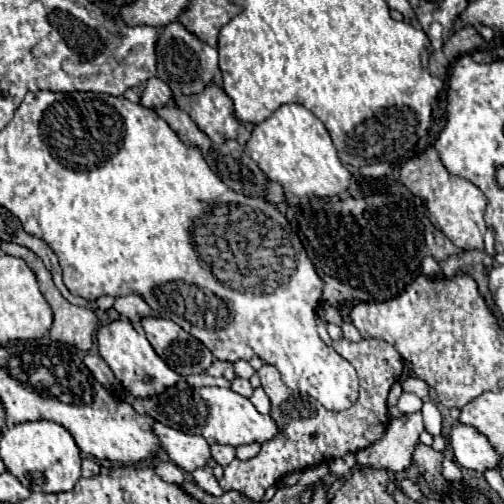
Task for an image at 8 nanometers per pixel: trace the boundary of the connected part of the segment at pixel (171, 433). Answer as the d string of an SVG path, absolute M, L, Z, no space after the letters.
M160 422L154 424L154 432L160 438L168 458L186 472L194 472L196 468L202 468L210 458L210 446L202 436L184 434Z

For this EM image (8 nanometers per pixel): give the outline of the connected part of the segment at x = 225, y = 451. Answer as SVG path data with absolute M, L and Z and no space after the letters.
M214 444L212 446L212 458L220 464L220 466L228 466L236 456L234 456L234 446L220 446Z

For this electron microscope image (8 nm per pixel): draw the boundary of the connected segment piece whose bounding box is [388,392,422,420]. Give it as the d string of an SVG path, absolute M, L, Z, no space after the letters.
M402 394L398 404L394 406L388 406L388 418L394 420L394 418L400 418L400 416L406 416L406 414L412 414L412 412L418 412L422 408L422 400L416 396L416 394Z

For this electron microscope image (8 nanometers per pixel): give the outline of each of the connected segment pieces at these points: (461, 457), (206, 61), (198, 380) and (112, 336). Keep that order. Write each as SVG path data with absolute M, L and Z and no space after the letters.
M454 424L448 434L448 442L452 444L454 456L460 466L470 470L488 470L498 468L498 454L476 428L466 424Z
M172 22L164 26L156 40L156 60L158 60L158 78L164 80L174 92L196 94L214 78L218 70L218 52L208 46L192 32L188 32L180 22Z
M206 372L188 376L186 382L188 382L190 386L196 386L196 388L198 388L198 386L230 386L230 382L228 382L226 378L214 378L214 376L206 374Z
M116 320L102 326L96 332L96 344L98 344L100 356L110 366L114 376L124 384L124 388L128 388L138 398L160 394L162 390L166 390L168 386L174 386L180 380L180 376L160 360L160 356L154 352L146 336L138 334L128 320Z

